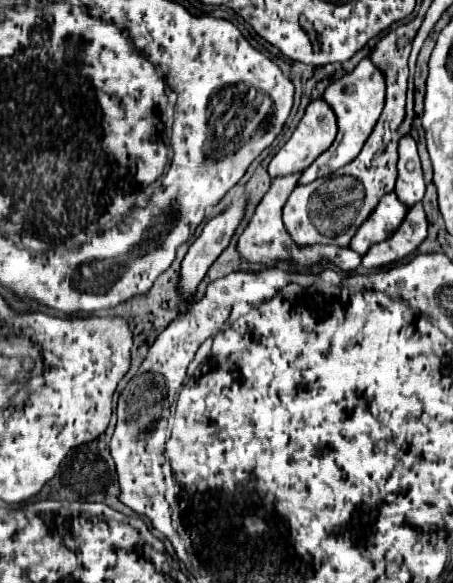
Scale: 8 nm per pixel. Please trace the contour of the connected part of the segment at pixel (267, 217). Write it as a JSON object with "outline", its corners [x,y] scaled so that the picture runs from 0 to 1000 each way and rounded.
{"outline":[[[649,297],[649,300],[627,300],[627,304],[609,304],[592,324],[592,331],[578,338],[578,345],[565,352],[561,358],[561,369],[552,372],[547,386],[539,389],[539,396],[530,400],[525,407],[525,417],[521,417],[521,431],[530,437],[530,444],[547,448],[547,451],[592,451],[592,448],[605,448],[605,444],[645,444],[645,434],[649,434],[649,448],[667,448],[667,424],[658,424],[640,403],[631,400],[627,393],[627,383],[623,383],[623,355],[636,341],[636,334],[645,331],[645,324],[653,321],[658,314],[658,304],[662,297]]]}

